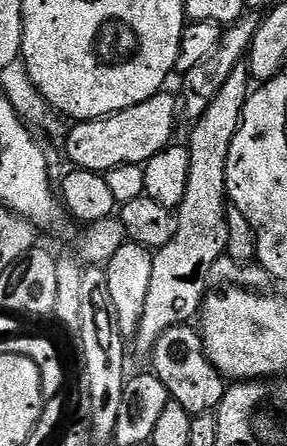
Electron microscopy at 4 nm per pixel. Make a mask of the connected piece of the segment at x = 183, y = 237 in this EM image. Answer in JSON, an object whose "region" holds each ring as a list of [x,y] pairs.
{"region":[[[246,62],[239,63],[232,74],[220,86],[220,94],[212,98],[208,110],[193,121],[190,132],[190,161],[188,162],[188,186],[184,189],[184,200],[176,210],[174,237],[166,246],[154,252],[152,278],[148,285],[148,296],[144,298],[144,312],[138,323],[138,333],[132,344],[146,354],[153,353],[156,342],[170,328],[190,322],[200,312],[200,305],[208,291],[205,275],[218,258],[226,255],[228,222],[226,210],[226,167],[228,150],[232,138],[242,121],[246,99],[252,91],[252,77]]]}

